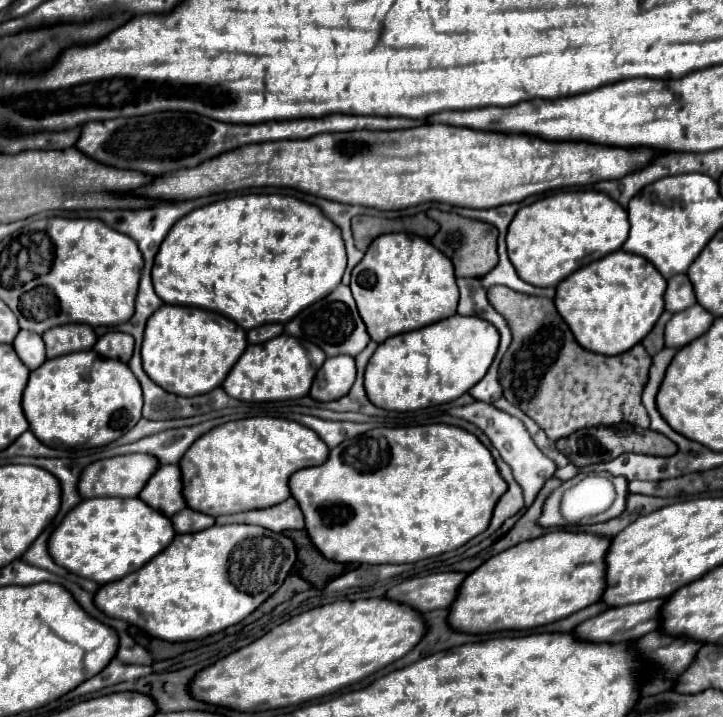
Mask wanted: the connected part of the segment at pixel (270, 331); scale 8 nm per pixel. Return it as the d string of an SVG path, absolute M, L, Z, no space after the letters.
M263 324L259 328L249 330L247 340L249 340L249 344L263 344L279 334L283 334L283 324Z

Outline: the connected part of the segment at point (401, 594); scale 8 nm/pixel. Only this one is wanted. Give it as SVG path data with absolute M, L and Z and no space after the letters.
M439 572L423 578L411 578L387 592L387 598L409 604L419 612L431 612L435 608L449 608L467 578L465 572Z

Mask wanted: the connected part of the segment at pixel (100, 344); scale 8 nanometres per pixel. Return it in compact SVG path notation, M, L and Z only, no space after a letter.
M107 332L97 340L93 350L97 350L105 358L129 362L133 354L133 336L125 332Z

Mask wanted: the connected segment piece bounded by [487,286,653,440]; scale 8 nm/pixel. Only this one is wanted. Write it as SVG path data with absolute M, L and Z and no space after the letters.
M491 286L487 298L513 332L513 342L499 366L503 394L511 404L519 406L531 420L535 420L551 440L597 424L629 422L639 428L649 428L641 392L653 362L641 344L617 356L595 354L577 344L553 300L521 294L507 286Z

